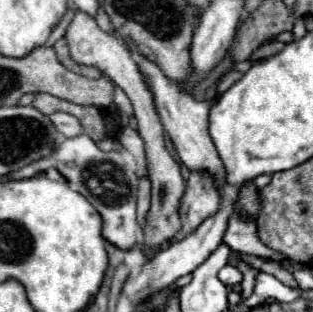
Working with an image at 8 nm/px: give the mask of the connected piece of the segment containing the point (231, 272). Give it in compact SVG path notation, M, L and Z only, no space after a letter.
M227 264L219 270L219 280L225 284L225 286L235 286L235 284L241 284L243 280L243 274L239 272L239 268Z

